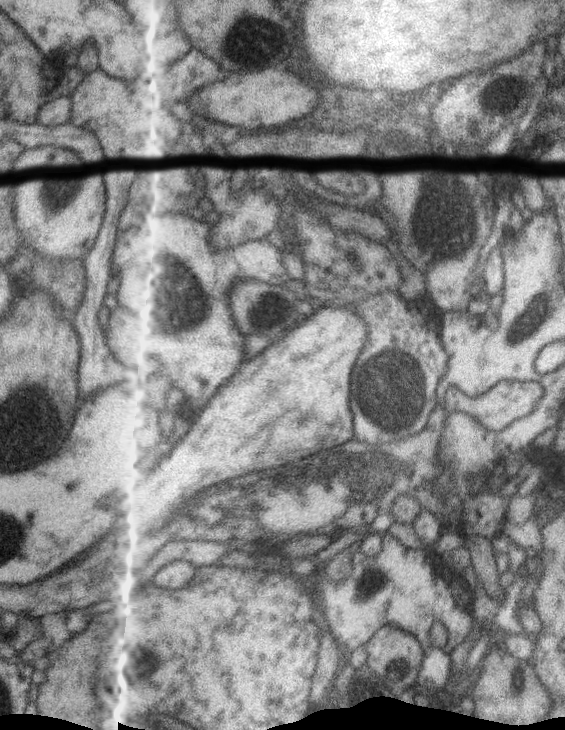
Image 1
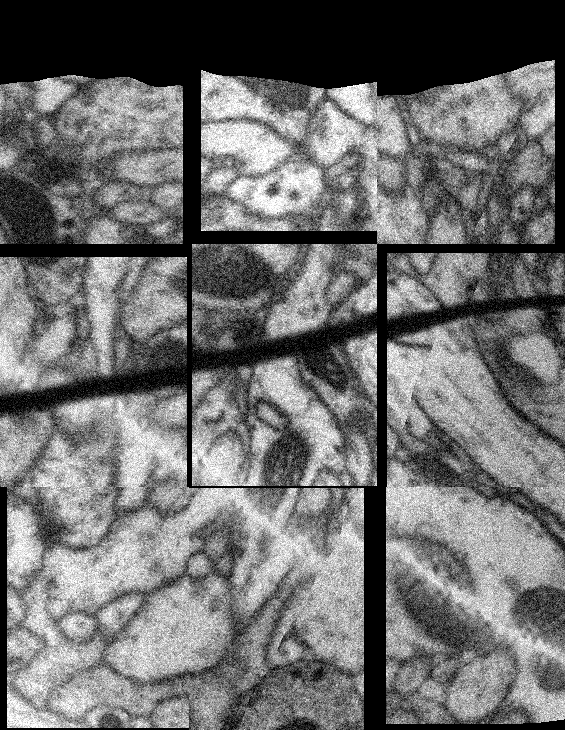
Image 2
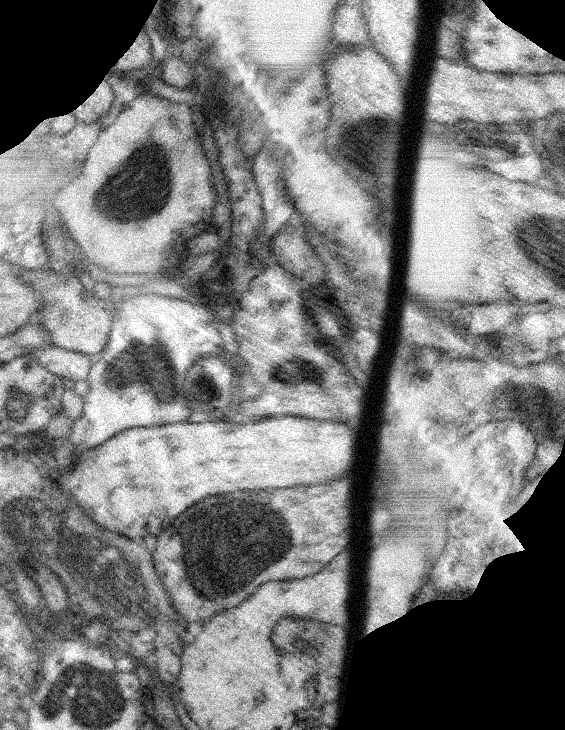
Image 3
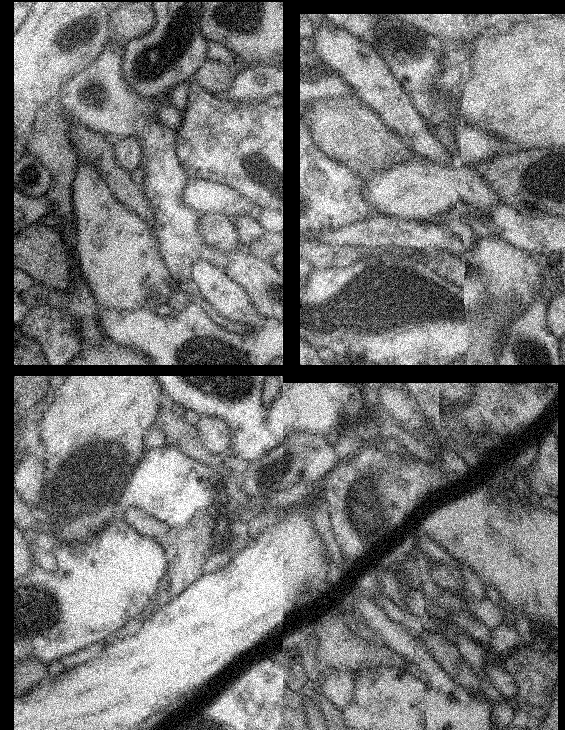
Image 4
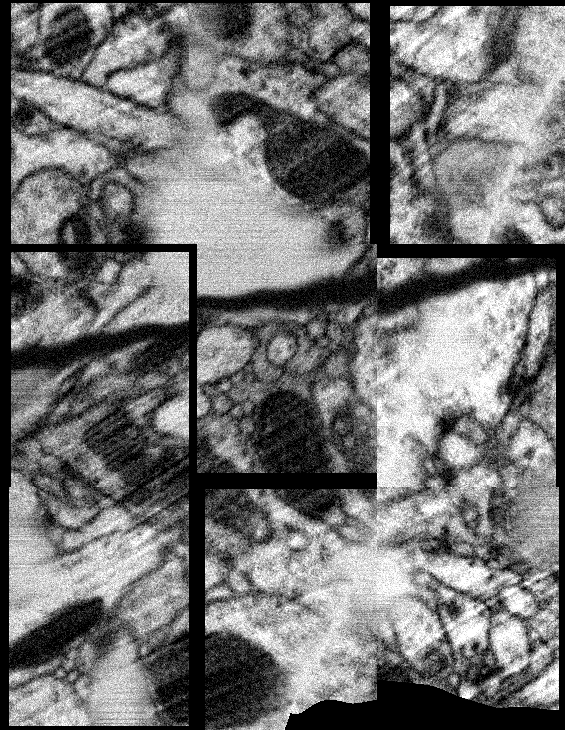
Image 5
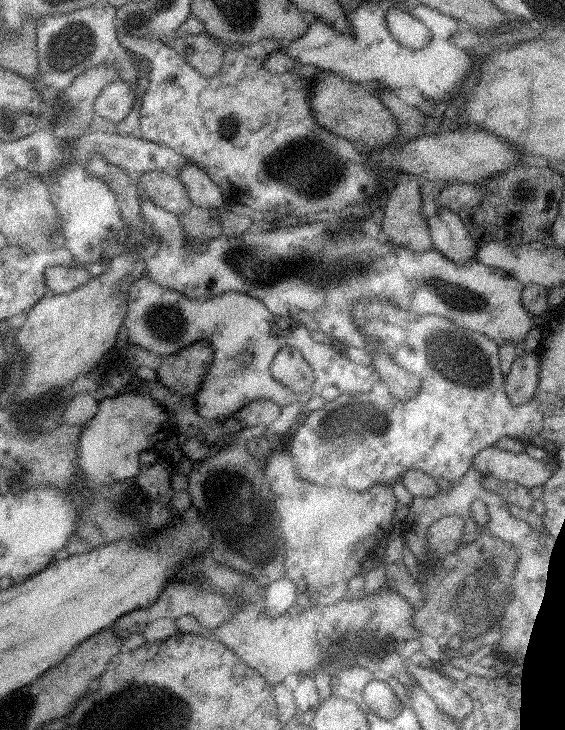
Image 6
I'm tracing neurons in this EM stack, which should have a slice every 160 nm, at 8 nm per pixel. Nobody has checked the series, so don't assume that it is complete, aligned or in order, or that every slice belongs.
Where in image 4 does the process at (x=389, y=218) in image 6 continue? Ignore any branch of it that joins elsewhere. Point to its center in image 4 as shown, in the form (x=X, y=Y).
(x=454, y=269)

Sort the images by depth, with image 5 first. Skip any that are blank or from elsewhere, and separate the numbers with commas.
5, 6, 4, 2, 1, 3

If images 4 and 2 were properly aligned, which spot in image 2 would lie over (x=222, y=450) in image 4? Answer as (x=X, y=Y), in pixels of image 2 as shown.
(x=333, y=467)

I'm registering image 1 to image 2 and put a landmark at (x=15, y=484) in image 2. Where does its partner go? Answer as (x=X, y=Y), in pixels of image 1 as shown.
(x=207, y=31)

